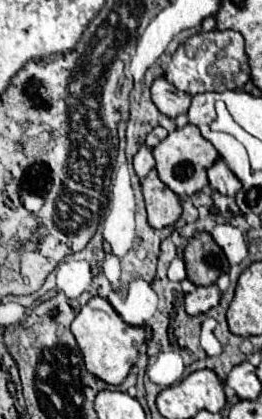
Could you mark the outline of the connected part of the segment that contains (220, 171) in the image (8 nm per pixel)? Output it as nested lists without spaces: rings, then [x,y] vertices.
[[[218,159],[208,169],[208,181],[210,181],[210,189],[218,191],[220,195],[236,195],[242,189],[242,183],[238,181],[238,177],[226,167],[222,159]]]

